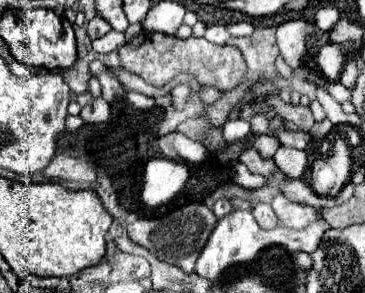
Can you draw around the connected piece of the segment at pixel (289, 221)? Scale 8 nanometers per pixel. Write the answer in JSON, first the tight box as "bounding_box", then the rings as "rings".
{"bounding_box":[271,192,319,230],"rings":[[[283,192],[273,196],[271,206],[279,216],[279,224],[285,226],[285,228],[295,228],[297,230],[297,228],[305,228],[313,220],[319,220],[319,210],[317,208],[299,204],[295,200],[289,200]]]}

